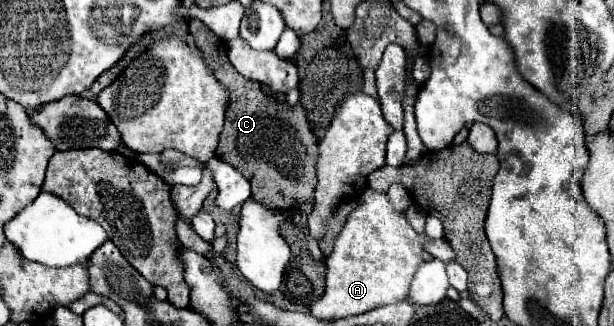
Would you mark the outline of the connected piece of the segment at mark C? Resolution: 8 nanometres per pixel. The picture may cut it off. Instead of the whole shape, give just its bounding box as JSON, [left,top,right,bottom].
[189,18,317,210]

